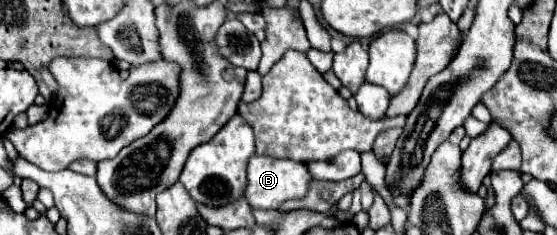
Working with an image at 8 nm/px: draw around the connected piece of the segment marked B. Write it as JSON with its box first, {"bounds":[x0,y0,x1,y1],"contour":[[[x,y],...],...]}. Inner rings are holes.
{"bounds":[244,155,312,209],"contour":[[[252,155],[252,159],[248,161],[246,177],[248,177],[248,185],[244,197],[254,209],[278,209],[286,199],[304,197],[304,193],[308,191],[308,183],[312,179],[304,163],[272,159],[268,155]]]}

